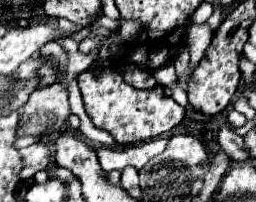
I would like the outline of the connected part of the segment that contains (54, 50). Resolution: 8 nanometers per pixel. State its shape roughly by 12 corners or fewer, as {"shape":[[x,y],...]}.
{"shape":[[56,42],[44,44],[40,48],[42,56],[54,56],[66,66],[66,52]]}

